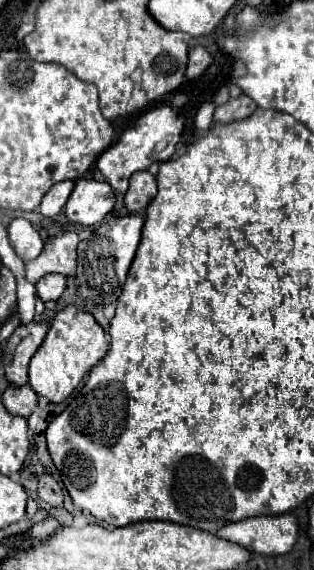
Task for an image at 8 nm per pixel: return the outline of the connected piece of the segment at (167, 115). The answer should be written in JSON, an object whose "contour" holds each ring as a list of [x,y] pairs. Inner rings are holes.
{"contour":[[[159,105],[155,109],[149,109],[147,113],[143,113],[135,121],[133,127],[127,127],[121,133],[121,137],[97,159],[97,169],[103,173],[105,181],[113,187],[115,193],[125,193],[127,185],[129,185],[129,177],[135,171],[147,169],[155,159],[157,161],[167,161],[173,155],[175,145],[177,145],[179,135],[181,135],[181,129],[183,129],[183,121],[177,115],[177,111],[171,109],[169,105]],[[173,133],[175,133],[175,141],[170,141],[167,137],[171,137]]]}

